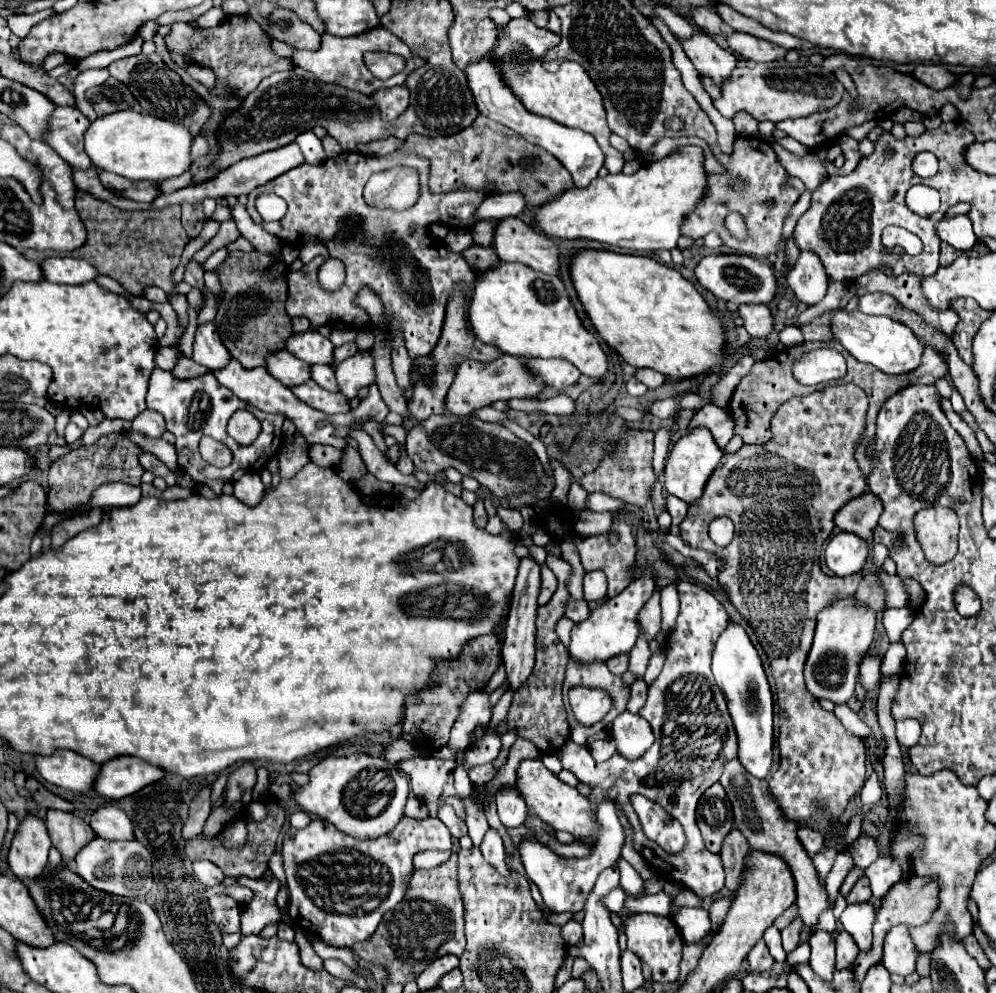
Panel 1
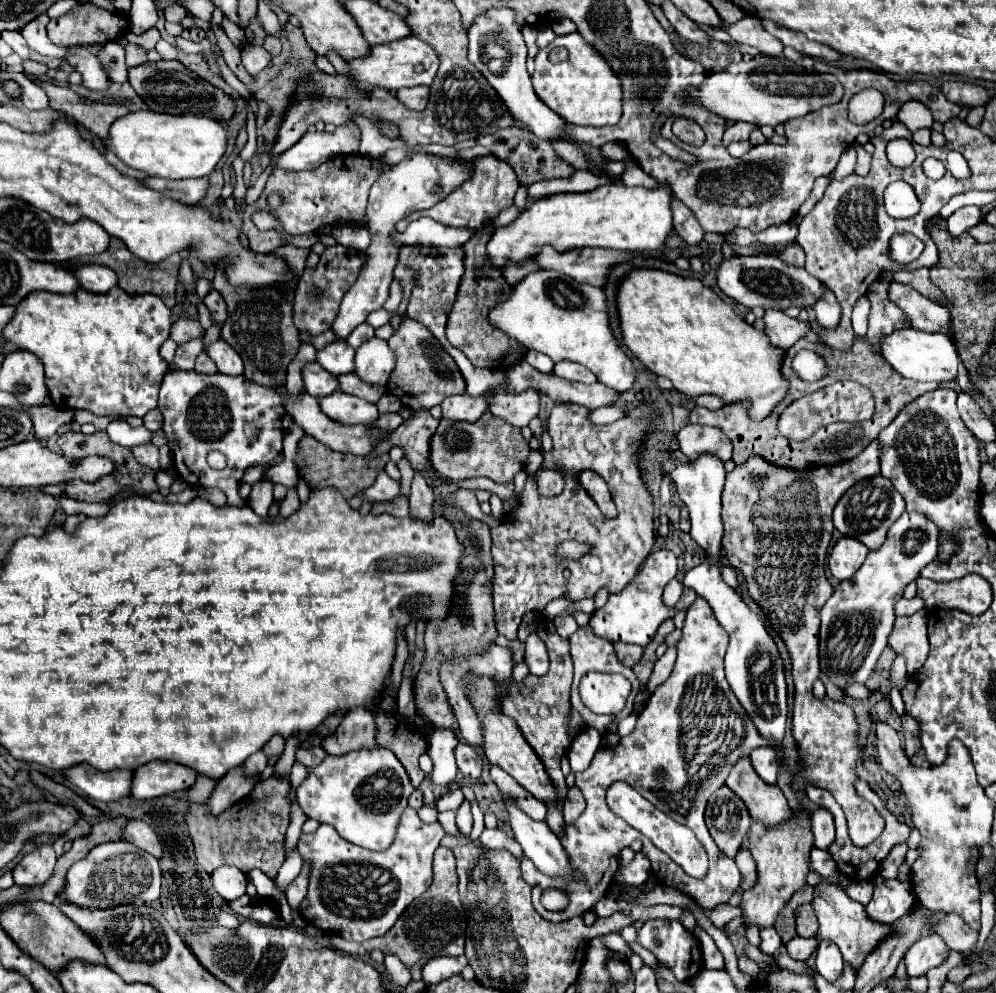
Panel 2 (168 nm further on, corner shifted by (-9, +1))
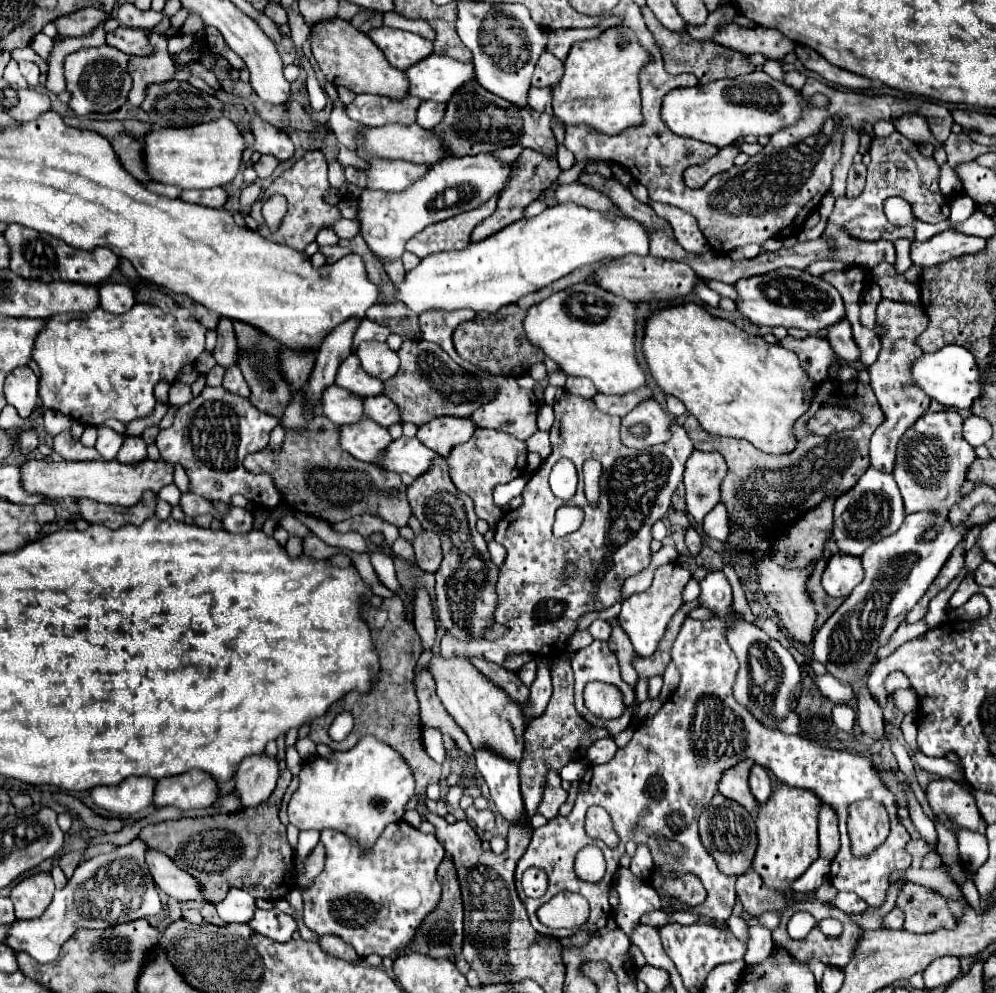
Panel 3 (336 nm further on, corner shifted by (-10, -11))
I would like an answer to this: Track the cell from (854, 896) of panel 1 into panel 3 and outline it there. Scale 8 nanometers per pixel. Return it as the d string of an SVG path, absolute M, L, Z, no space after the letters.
M838 892L832 906L836 906L842 912L848 912L848 914L862 914L868 908L868 904L854 892Z

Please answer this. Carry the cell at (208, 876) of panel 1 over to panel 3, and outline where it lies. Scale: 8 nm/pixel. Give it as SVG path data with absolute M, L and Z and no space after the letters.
M230 888L226 898L222 902L218 902L216 908L218 908L218 916L224 922L246 924L254 916L256 904L254 904L254 898L248 892L242 892L240 888Z

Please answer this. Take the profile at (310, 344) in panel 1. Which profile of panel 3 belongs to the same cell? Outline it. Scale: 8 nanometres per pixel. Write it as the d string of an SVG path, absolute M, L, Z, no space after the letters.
M350 354L340 364L336 384L354 392L354 394L358 394L358 396L362 396L362 398L364 396L378 396L378 394L382 394L382 388L384 388L384 384L378 378L372 378L362 370L356 354Z

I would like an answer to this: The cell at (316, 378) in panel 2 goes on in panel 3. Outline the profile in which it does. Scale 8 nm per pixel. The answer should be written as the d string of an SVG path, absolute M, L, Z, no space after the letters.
M336 384L326 388L326 392L322 392L320 408L322 414L330 418L334 424L352 424L364 416L362 398Z

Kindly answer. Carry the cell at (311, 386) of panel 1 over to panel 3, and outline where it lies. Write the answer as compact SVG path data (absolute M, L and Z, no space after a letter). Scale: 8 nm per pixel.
M370 418L358 420L358 424L340 426L340 444L342 448L358 460L374 462L378 460L380 450L392 442L392 436L386 428L376 424Z

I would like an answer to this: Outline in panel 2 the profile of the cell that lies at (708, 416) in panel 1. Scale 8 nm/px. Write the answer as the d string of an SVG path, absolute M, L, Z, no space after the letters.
M687 424L677 432L677 440L679 440L679 450L689 460L697 460L703 454L713 454L723 462L731 460L733 446L719 428Z

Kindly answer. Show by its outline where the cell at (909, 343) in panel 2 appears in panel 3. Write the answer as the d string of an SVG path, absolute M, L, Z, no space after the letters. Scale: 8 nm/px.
M944 346L932 354L924 352L920 358L914 360L910 366L912 378L926 392L926 396L938 400L950 408L970 408L970 404L980 396L980 376L976 368L974 356L962 346Z

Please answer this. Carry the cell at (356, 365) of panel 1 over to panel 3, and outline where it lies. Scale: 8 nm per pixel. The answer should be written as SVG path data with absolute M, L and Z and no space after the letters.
M362 342L356 350L360 362L362 362L362 368L378 378L378 380L388 380L392 378L396 372L398 372L398 366L400 366L400 360L398 360L398 354L394 350L390 350L386 346L386 342Z

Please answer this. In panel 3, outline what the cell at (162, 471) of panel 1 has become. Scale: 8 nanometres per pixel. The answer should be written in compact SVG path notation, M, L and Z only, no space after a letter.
M126 436L118 456L116 456L120 462L126 462L126 464L134 464L134 462L142 462L148 458L146 454L146 444L144 440L138 436L138 438L132 438L132 436Z

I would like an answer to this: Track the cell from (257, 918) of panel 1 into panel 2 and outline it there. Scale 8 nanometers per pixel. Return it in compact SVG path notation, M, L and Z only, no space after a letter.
M291 848L291 850L287 852L287 860L285 860L283 866L281 866L281 872L279 872L277 878L275 878L275 884L277 884L281 890L287 890L287 886L297 878L301 866L303 866L303 858L301 858L299 850L297 850L297 848Z

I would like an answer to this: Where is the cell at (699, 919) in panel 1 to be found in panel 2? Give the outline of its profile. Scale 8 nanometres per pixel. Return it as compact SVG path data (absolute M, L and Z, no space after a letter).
M697 928L693 934L697 936L697 940L701 940L703 966L709 968L709 970L725 970L725 960L723 960L723 956L721 956L721 952L717 950L713 938L711 938L703 928Z

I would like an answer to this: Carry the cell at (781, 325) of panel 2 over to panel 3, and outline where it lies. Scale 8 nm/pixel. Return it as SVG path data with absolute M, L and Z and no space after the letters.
M786 336L786 338L778 340L778 344L792 350L794 354L798 354L802 368L806 368L806 372L816 382L828 380L828 366L836 360L836 354L830 348L826 338L820 338L820 336L806 336L806 338Z

